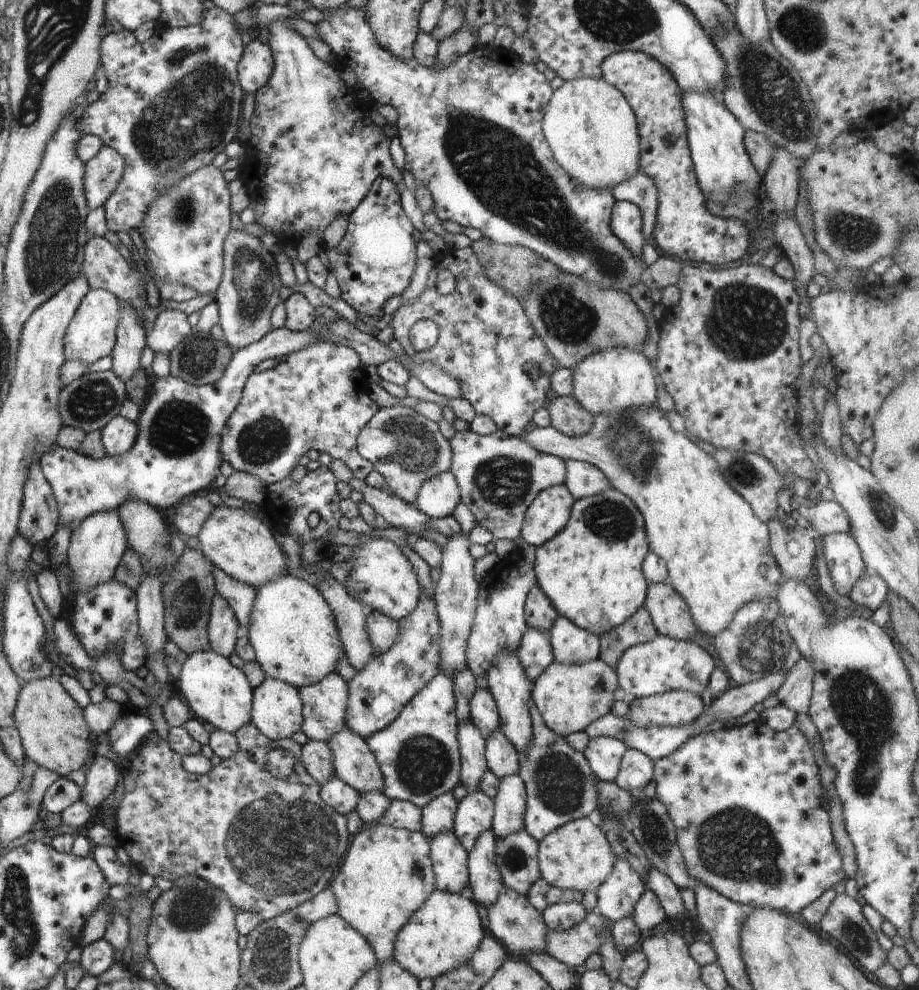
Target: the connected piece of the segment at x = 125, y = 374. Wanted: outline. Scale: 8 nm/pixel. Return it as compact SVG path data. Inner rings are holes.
M120 304L122 312L120 312L120 326L118 328L118 338L112 356L111 369L125 382L132 378L132 374L136 374L136 370L140 368L140 356L146 344L146 332L140 324L138 312L134 310L134 306L130 304Z

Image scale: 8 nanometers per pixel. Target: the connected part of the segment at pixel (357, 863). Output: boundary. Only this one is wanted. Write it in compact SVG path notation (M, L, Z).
M377 823L369 824L352 838L343 864L329 885L338 906L337 914L368 941L379 964L394 958L396 935L436 890L430 853L429 839L421 830L410 831Z

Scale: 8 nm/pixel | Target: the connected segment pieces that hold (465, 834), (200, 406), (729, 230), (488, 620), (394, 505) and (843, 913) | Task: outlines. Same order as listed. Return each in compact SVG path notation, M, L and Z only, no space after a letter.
M482 791L467 794L457 804L453 824L454 836L470 852L482 832L490 830L493 821L494 802Z
M285 326L271 329L258 342L237 350L227 364L224 376L214 384L191 385L172 375L156 378L136 420L137 441L130 450L118 456L107 454L100 459L90 458L54 442L40 456L39 465L58 504L58 526L76 530L86 518L100 512L117 512L132 498L142 500L156 510L171 508L208 488L220 474L221 434L240 402L248 376L263 360L294 354L312 342L316 342L316 338L310 330L294 332Z
M620 51L608 56L600 65L603 79L618 88L627 98L628 104L634 111L640 135L640 171L650 176L656 184L659 204L654 226L653 242L666 254L678 256L685 262L708 262L714 266L724 266L730 262L740 260L751 238L745 223L736 218L722 218L714 216L706 208L704 196L700 192L698 179L694 172L694 163L688 148L686 138L686 114L682 108L682 89L678 86L672 73L652 56L640 51Z
M534 546L517 547L514 552L499 557L479 582L474 624L466 641L467 668L475 677L486 677L492 662L498 658L500 652L506 650L510 654L518 654L518 647L528 628L524 616L525 602L528 592L537 585L537 576L533 569L535 552Z
M356 477L352 478L348 484L350 484L350 488L362 492L363 501L370 504L389 525L404 528L409 534L417 534L422 538L424 538L422 532L434 530L429 525L432 518L426 516L424 512L420 512L414 504L408 504L397 496L387 494L386 490L370 488L364 482L356 480Z
M838 893L834 897L818 927L819 930L824 930L826 934L830 934L832 938L836 938L841 947L846 950L846 954L852 956L860 966L873 974L887 961L887 952L878 944L876 933L863 915L862 905L856 898L848 896L846 893Z

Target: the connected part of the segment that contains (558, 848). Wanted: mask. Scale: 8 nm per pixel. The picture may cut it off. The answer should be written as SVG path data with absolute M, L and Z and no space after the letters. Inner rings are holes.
M588 817L567 822L556 828L556 830L552 830L548 836L544 836L539 842L538 856L541 877L551 887L580 891L583 893L587 891L597 892L598 888L602 886L602 882L610 876L614 868L614 860L616 860L617 857L608 839L604 836L604 831L598 825L594 825Z

